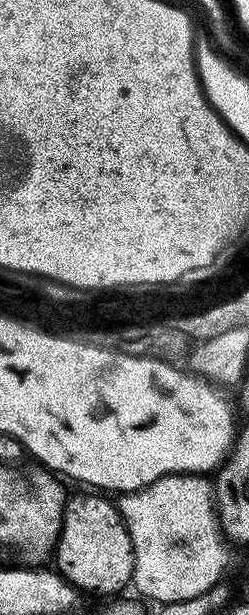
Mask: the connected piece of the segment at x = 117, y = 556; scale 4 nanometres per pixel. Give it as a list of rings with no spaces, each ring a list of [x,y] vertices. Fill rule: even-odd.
[[[92,489],[81,491],[84,491],[81,495],[69,494],[64,504],[64,524],[54,552],[55,570],[59,571],[65,581],[75,587],[77,592],[89,591],[92,595],[108,595],[104,597],[119,596],[123,592],[120,590],[131,584],[134,573],[134,545],[130,541],[128,527],[120,516],[119,506],[113,500],[111,503],[108,500],[111,498],[107,494],[97,493]]]

